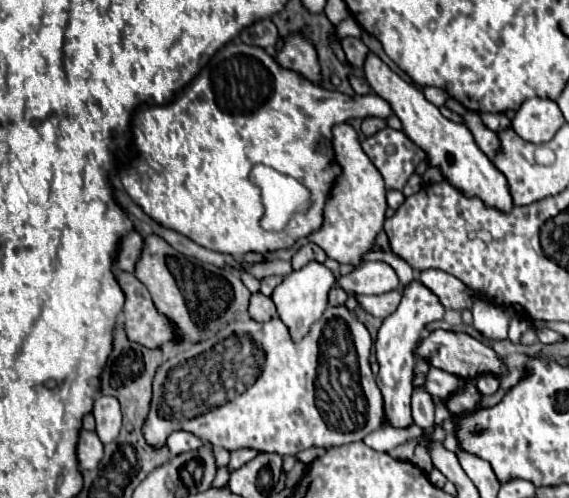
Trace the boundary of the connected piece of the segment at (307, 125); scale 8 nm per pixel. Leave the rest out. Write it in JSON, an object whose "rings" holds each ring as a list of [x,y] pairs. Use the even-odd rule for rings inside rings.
{"rings":[[[240,40],[238,44],[230,42],[226,46],[228,48],[214,54],[210,64],[206,64],[170,104],[138,108],[132,120],[132,150],[136,156],[118,168],[118,178],[124,192],[152,220],[188,236],[208,250],[240,256],[246,252],[264,254],[268,250],[290,248],[298,238],[320,228],[326,196],[332,180],[340,172],[340,168],[332,164],[332,126],[350,118],[376,116],[386,120],[392,116],[392,108],[378,94],[352,98],[336,90],[314,86],[312,82],[298,78],[296,72],[282,68],[264,48],[248,46]],[[256,164],[264,164],[280,174],[292,176],[310,190],[312,206],[306,212],[296,212],[280,232],[268,232],[260,226],[264,204],[260,188],[250,180],[250,172]]]}

